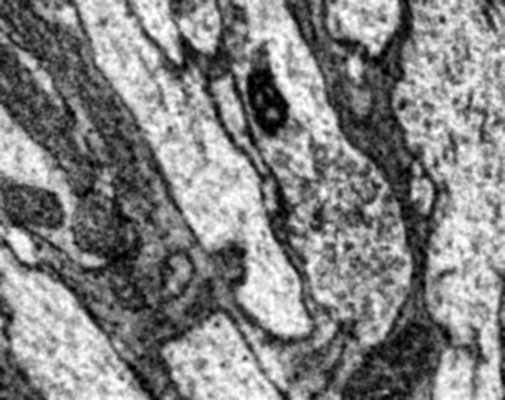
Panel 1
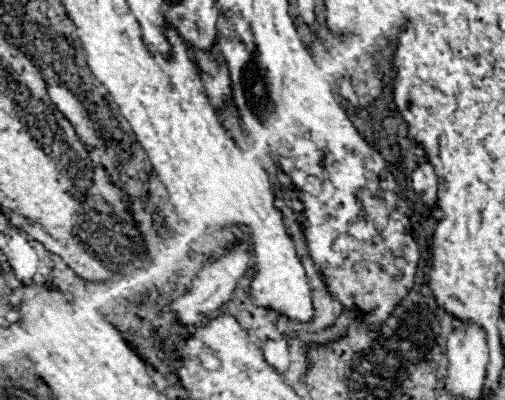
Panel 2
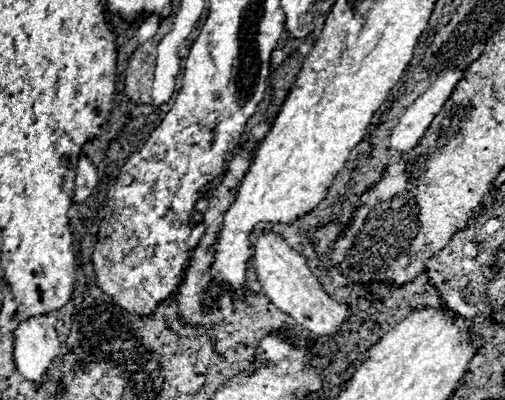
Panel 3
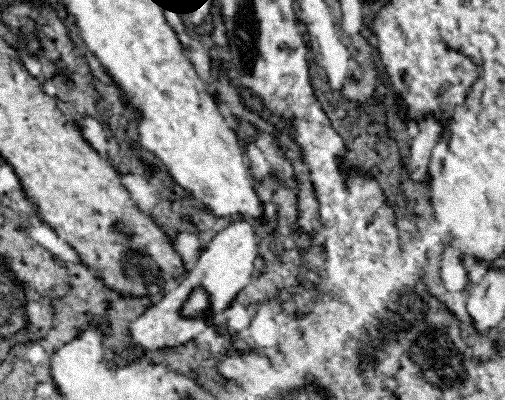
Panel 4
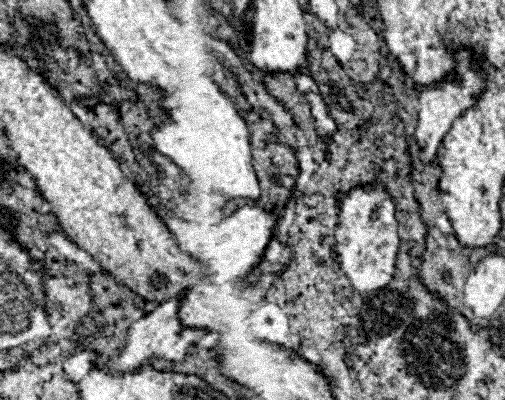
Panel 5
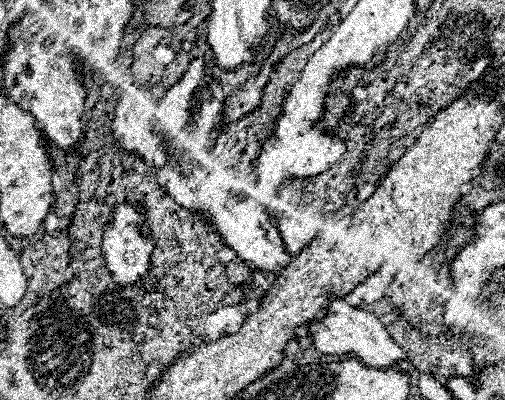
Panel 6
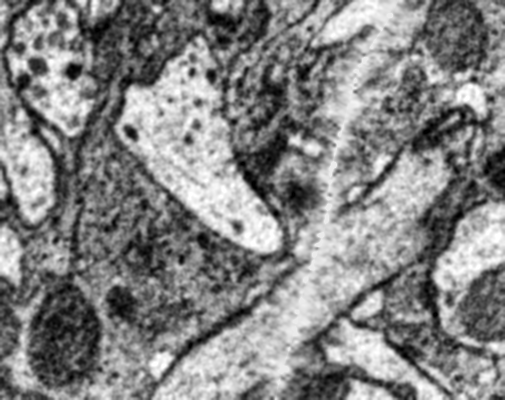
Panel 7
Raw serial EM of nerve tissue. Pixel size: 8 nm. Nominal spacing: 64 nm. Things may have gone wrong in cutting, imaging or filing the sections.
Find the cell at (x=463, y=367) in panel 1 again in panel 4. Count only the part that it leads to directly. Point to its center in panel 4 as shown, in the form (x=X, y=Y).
(x=490, y=298)

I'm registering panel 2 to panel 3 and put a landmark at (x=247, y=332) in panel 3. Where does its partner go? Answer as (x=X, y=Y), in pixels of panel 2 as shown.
(x=262, y=328)

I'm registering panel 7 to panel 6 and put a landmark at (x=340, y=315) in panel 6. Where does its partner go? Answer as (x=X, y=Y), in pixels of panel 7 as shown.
(x=344, y=327)

